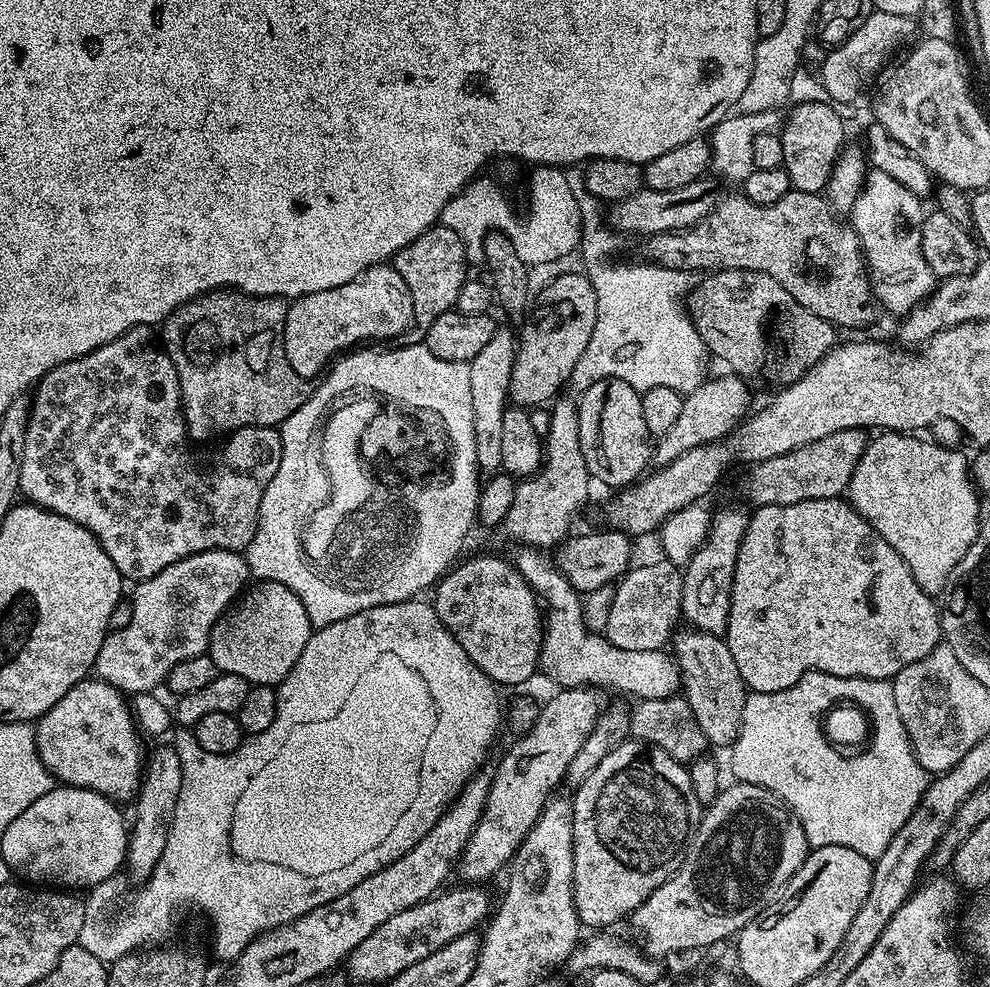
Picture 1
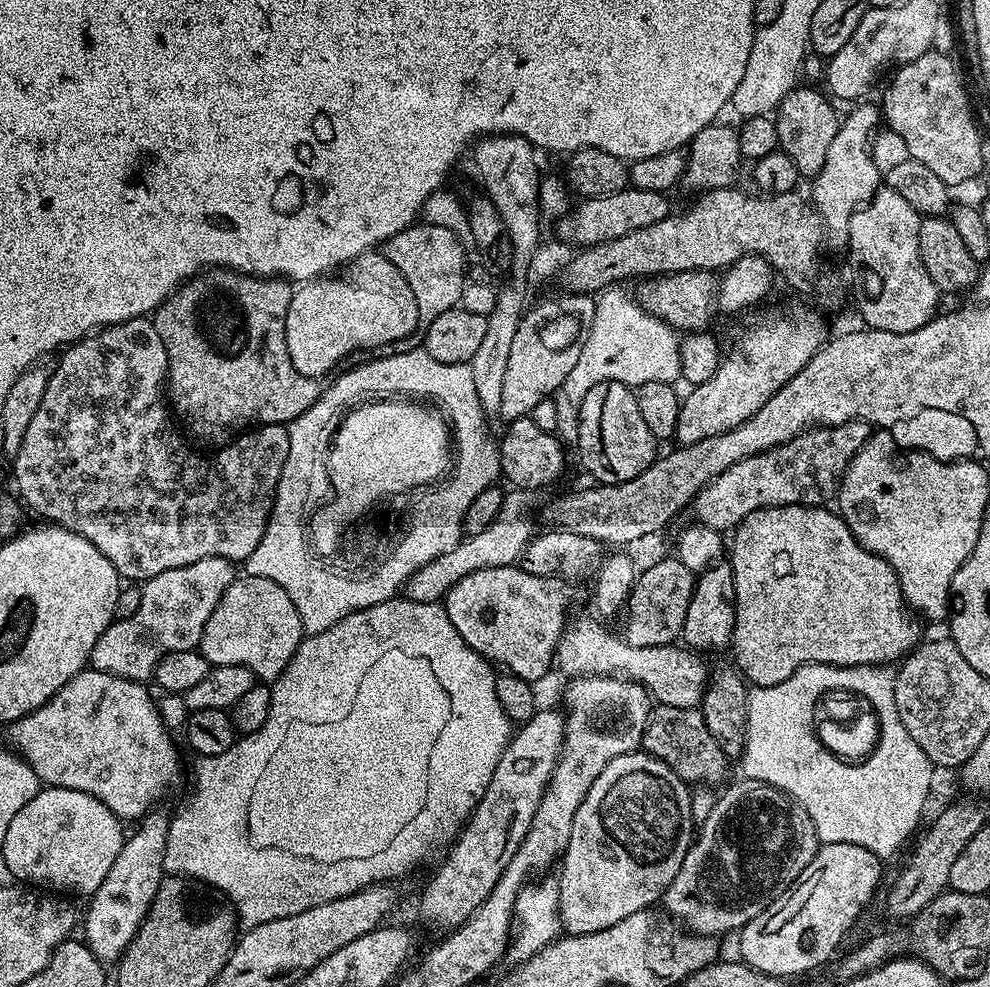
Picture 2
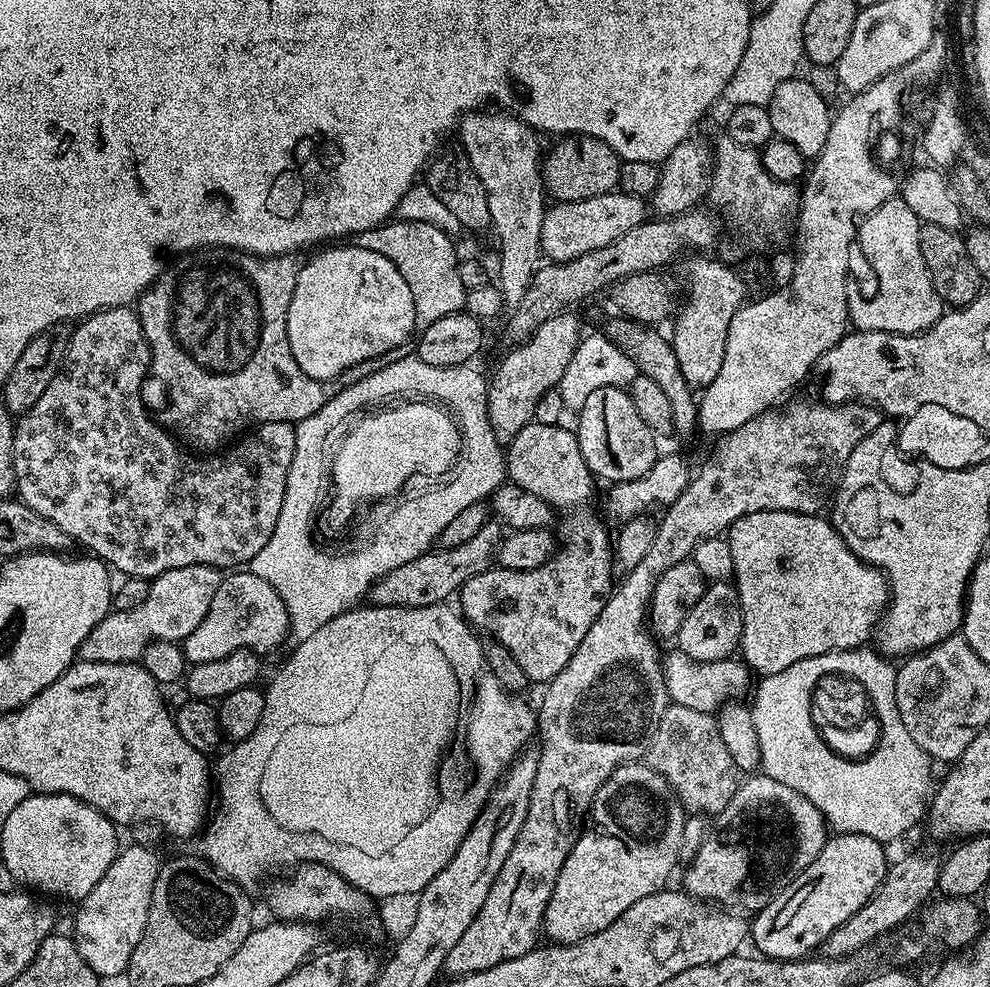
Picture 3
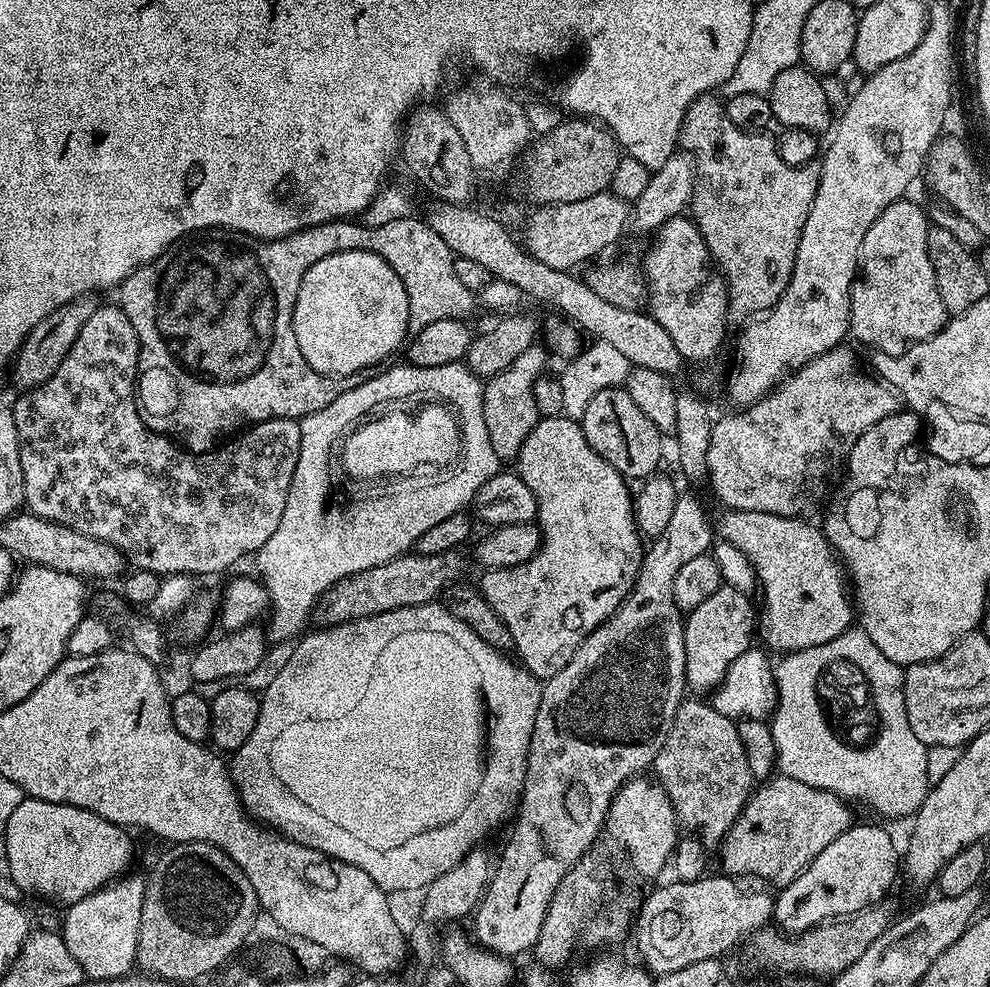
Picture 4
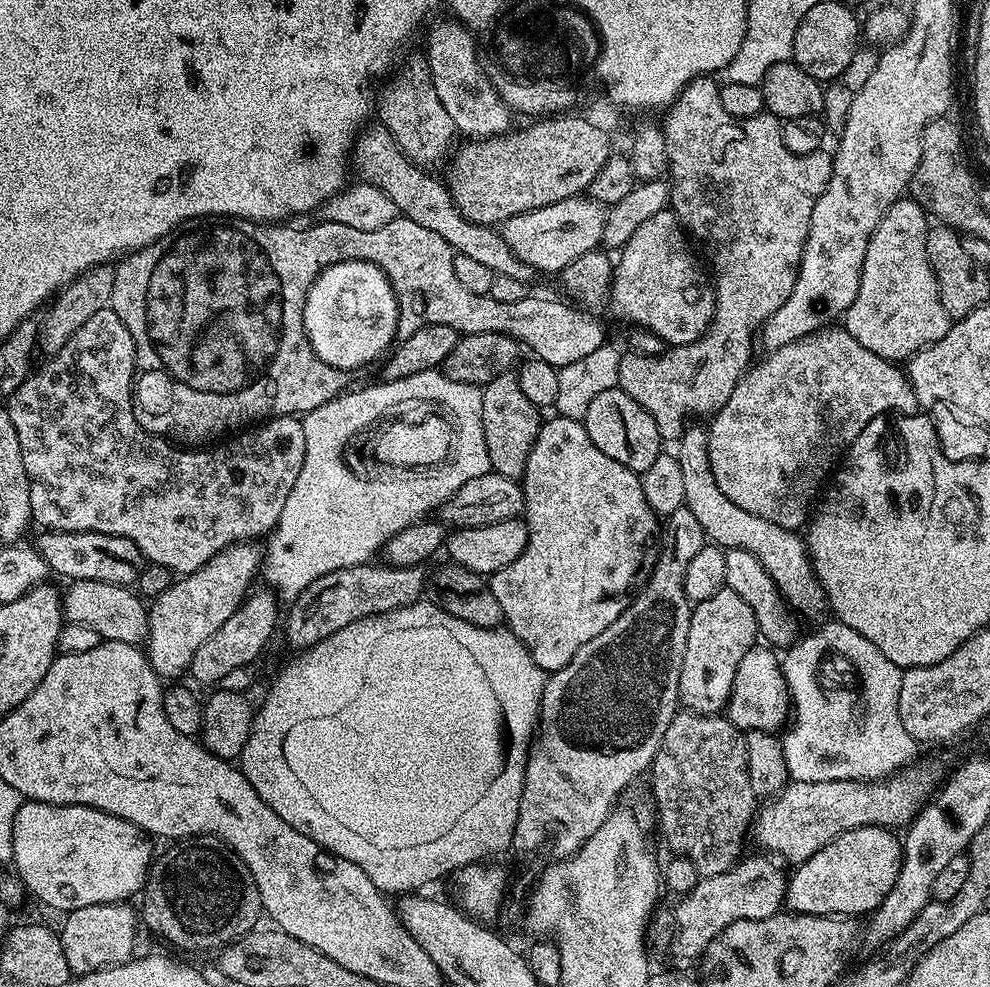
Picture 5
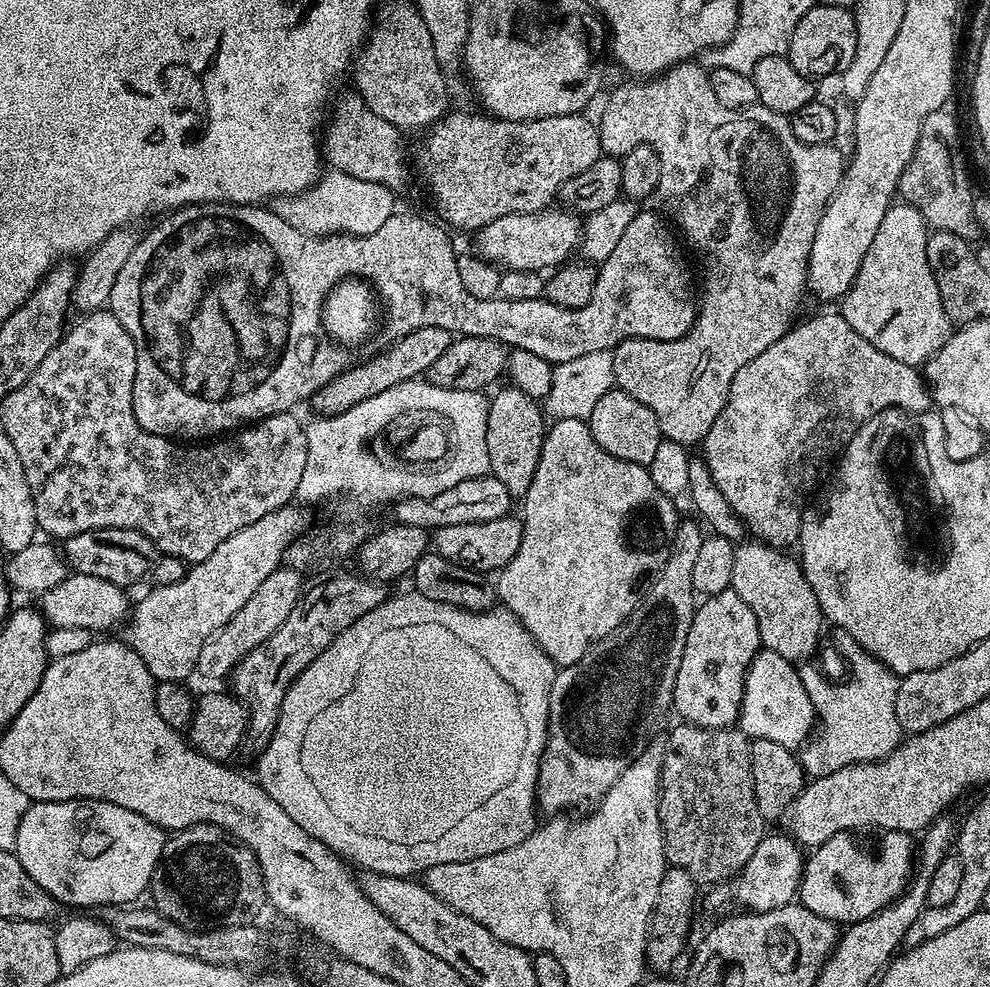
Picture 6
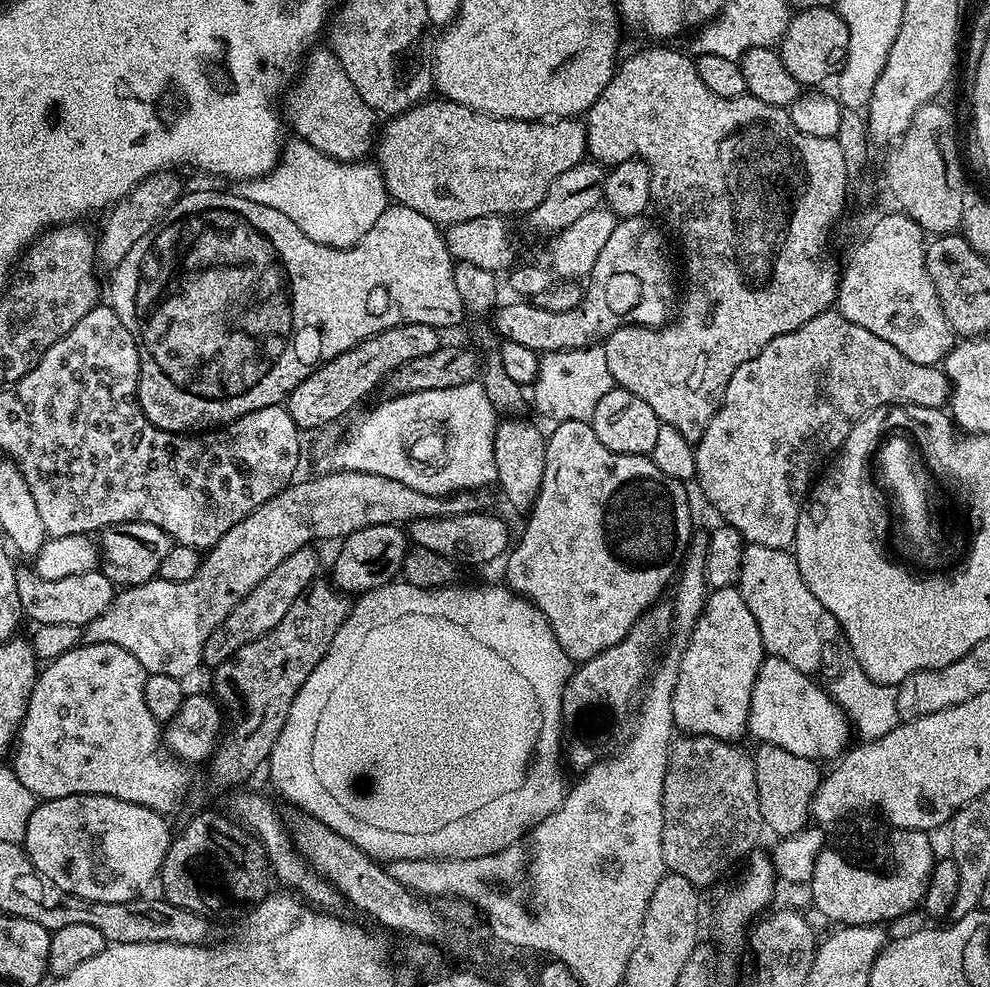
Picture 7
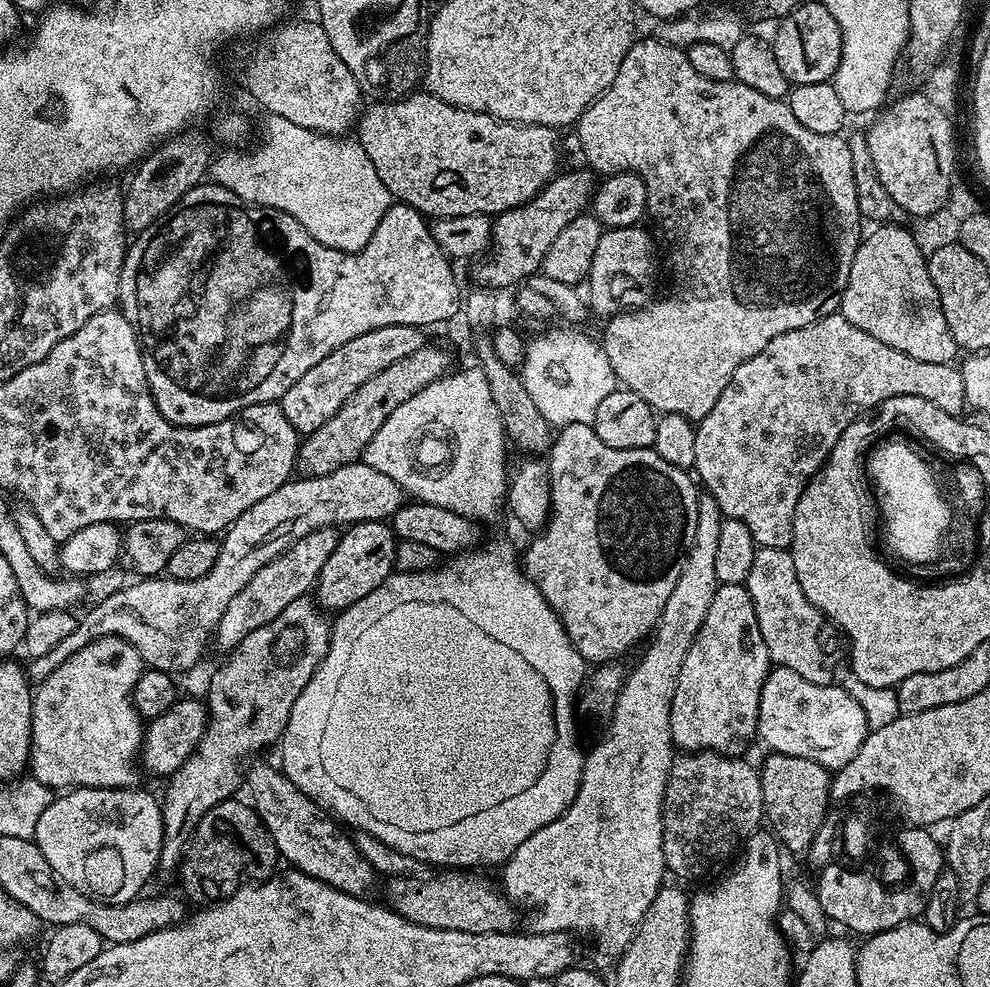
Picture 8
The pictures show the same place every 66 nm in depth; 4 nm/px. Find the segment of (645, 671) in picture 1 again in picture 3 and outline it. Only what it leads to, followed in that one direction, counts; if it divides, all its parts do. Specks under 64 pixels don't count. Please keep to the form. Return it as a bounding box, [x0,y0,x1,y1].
[662,650,750,713]

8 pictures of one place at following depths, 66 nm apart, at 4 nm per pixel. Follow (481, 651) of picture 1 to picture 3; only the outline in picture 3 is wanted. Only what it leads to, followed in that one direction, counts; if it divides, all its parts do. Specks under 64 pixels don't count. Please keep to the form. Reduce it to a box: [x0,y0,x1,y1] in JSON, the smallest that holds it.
[458,516,614,686]

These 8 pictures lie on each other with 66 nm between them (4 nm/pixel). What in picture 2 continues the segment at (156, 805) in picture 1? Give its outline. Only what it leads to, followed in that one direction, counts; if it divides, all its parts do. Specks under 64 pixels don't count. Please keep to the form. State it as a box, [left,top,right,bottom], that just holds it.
[82,810,169,962]

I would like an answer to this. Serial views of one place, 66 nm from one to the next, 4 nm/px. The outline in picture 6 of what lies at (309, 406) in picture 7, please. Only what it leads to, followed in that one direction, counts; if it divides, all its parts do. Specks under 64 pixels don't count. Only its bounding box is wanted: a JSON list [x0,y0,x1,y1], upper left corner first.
[310,326,453,417]

